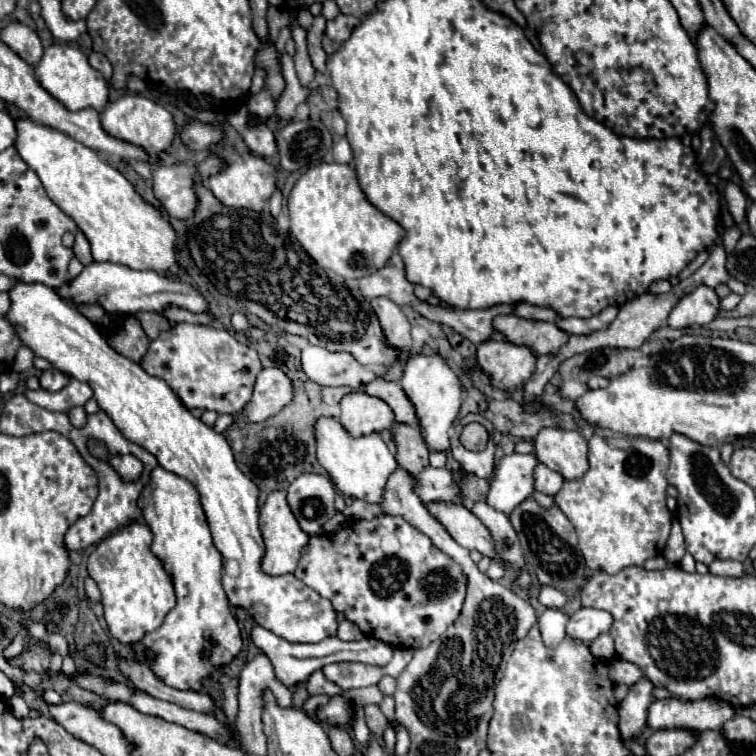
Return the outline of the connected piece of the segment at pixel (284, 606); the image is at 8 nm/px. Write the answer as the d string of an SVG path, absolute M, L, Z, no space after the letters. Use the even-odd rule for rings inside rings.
M14 283L8 289L8 299L10 299L10 309L6 313L6 319L12 325L12 329L18 333L20 341L28 349L32 349L36 357L46 359L52 367L56 367L64 375L76 377L78 381L88 383L94 391L94 399L100 405L100 409L108 413L108 417L116 423L116 427L122 431L122 435L128 441L148 449L166 471L188 479L196 487L196 491L200 493L202 509L206 513L214 545L224 559L222 585L230 605L244 607L258 625L272 631L274 635L280 635L290 643L318 643L326 637L336 635L338 629L336 611L332 603L328 603L328 599L320 597L314 589L304 585L292 573L274 577L262 571L264 541L258 527L258 489L236 467L228 441L212 427L196 419L162 379L150 377L138 363L116 353L100 335L100 331L88 319L84 319L84 315L80 315L74 307L70 307L70 303L66 303L54 289L42 283Z

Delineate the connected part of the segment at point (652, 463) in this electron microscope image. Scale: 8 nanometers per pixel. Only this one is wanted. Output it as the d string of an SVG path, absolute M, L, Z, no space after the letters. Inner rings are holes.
M594 433L588 441L588 463L590 469L574 481L564 481L562 489L556 493L556 505L572 521L586 565L592 571L618 573L632 565L642 565L648 557L662 555L668 535L672 513L666 509L666 469L668 469L668 449L660 441L644 437L626 435L600 435Z

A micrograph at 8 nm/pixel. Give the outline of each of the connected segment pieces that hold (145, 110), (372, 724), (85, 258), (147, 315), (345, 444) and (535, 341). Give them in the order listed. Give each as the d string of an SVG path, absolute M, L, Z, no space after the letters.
M124 93L116 101L110 101L106 105L106 109L102 111L102 127L112 137L134 143L134 145L146 149L152 155L164 153L172 145L172 139L176 137L176 125L174 125L172 115L160 103L156 103L156 101L148 99L148 97L136 95L136 93L134 95Z
M366 705L366 707L364 707L364 711L366 711L366 723L368 723L370 731L372 731L372 733L376 733L376 737L378 737L380 745L384 745L384 741L382 741L382 731L388 727L386 717L382 715L382 711L380 711L380 707L378 707L378 705Z
M78 231L76 233L76 241L74 241L74 255L80 259L82 265L90 265L94 259L92 259L92 253L90 253L90 243L88 239Z
M138 311L134 313L134 317L140 321L144 333L148 335L148 339L156 339L162 331L170 331L174 327L174 323L170 323L164 315L160 313L150 313L150 311Z
M320 417L314 425L316 437L316 457L318 463L328 471L332 483L342 491L346 497L362 499L368 503L380 503L386 479L398 467L394 455L382 441L380 433L352 437L336 417Z
M496 315L492 327L508 341L516 345L528 345L538 355L558 353L560 347L568 341L568 333L556 327L556 323L530 321L516 315Z

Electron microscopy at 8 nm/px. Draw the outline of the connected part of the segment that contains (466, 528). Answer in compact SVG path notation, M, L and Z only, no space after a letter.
M424 503L424 505L458 545L466 549L476 549L482 555L496 559L494 543L488 529L480 523L480 519L476 519L472 511L468 511L464 505L454 503Z

